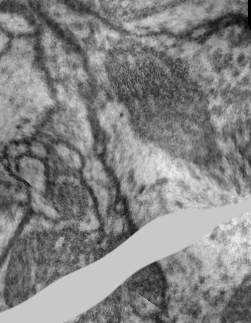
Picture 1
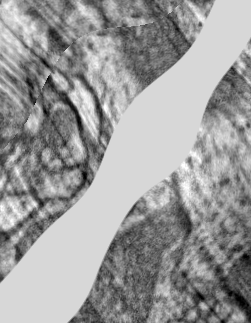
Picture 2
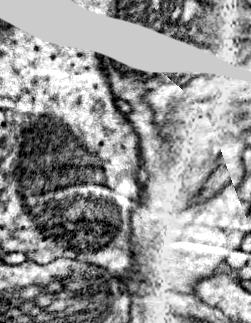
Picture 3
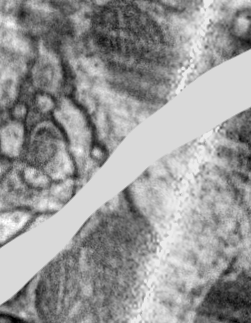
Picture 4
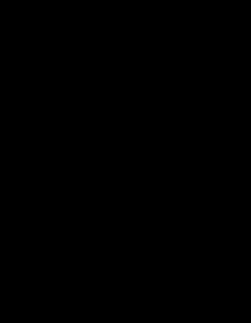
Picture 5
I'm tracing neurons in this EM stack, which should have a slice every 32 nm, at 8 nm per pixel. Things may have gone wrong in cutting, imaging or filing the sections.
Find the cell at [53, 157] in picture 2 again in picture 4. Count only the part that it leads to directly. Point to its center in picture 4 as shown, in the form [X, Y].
[32, 176]

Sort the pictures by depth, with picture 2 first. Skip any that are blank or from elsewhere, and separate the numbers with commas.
2, 4, 1, 3

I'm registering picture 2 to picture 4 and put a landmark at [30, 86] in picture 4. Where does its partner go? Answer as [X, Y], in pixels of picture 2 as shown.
[64, 36]

